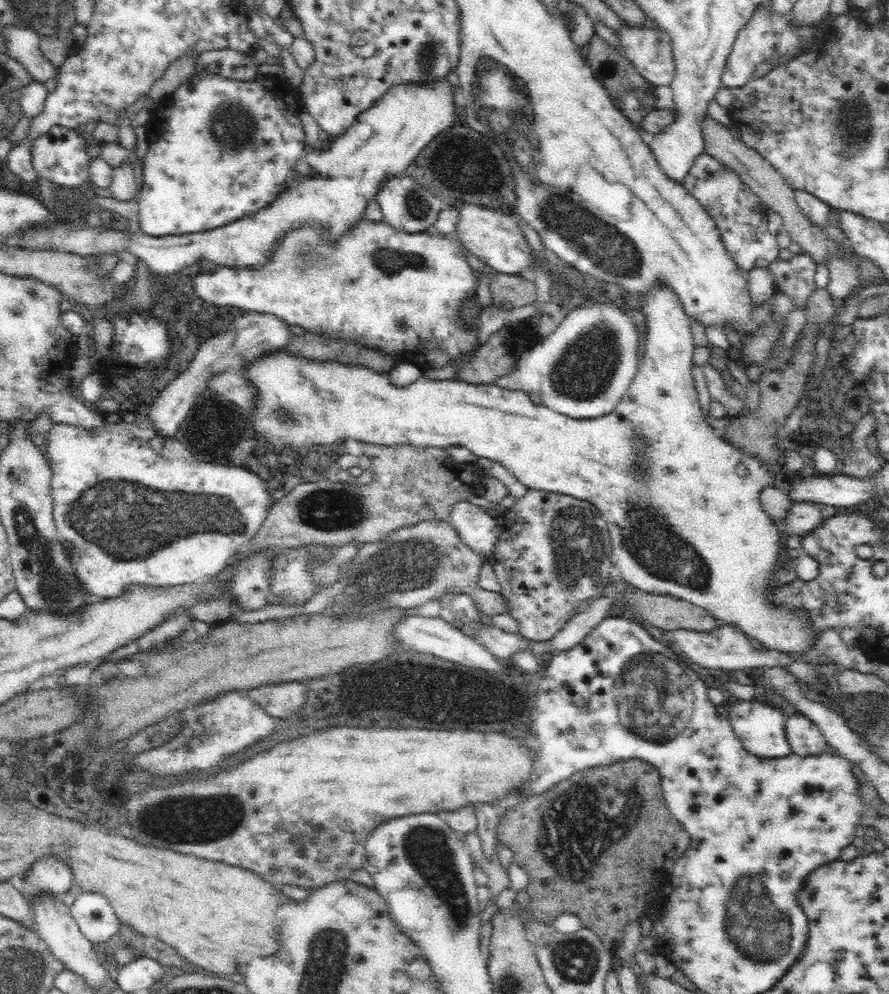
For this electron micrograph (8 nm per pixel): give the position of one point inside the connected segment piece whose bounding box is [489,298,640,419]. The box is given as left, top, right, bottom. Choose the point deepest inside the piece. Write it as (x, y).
(582, 370)

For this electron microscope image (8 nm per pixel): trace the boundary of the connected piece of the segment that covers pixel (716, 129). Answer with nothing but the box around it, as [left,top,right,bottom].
[698,110,852,263]

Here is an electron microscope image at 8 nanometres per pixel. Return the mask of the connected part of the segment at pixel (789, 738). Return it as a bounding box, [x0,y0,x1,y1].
[784,713,829,757]

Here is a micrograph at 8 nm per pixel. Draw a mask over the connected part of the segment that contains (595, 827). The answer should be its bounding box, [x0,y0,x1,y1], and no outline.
[495,760,691,951]

